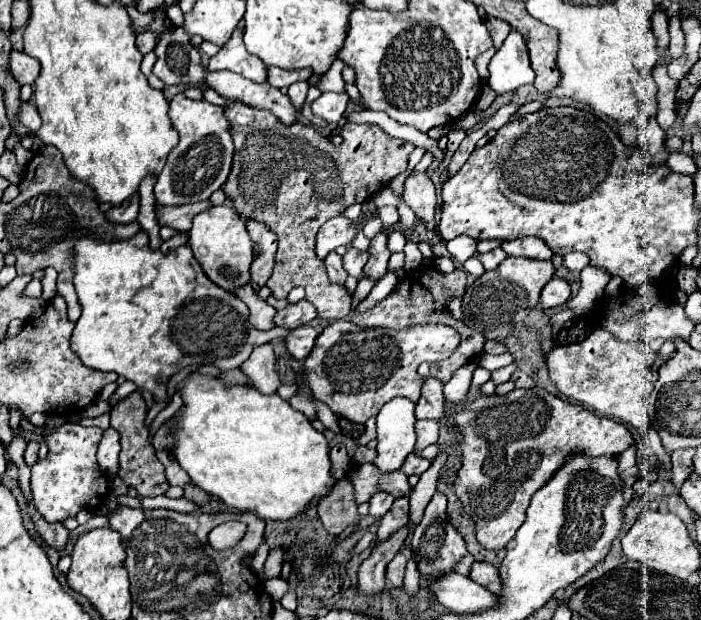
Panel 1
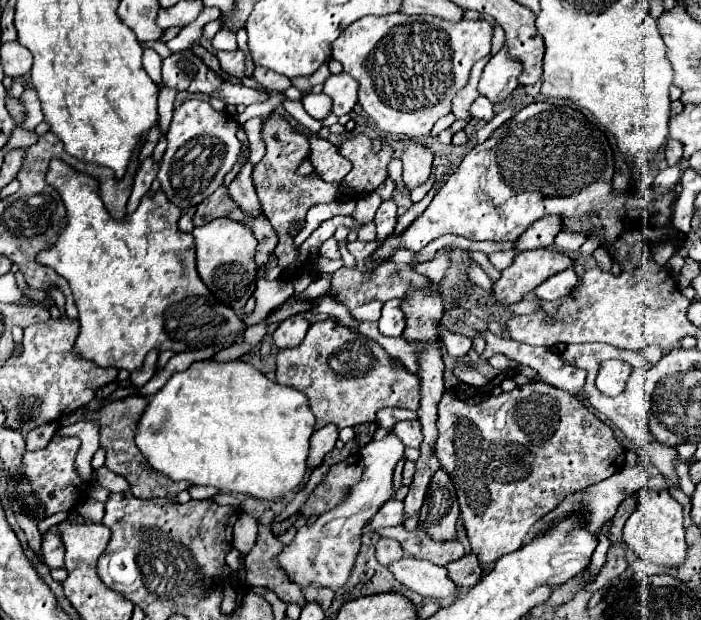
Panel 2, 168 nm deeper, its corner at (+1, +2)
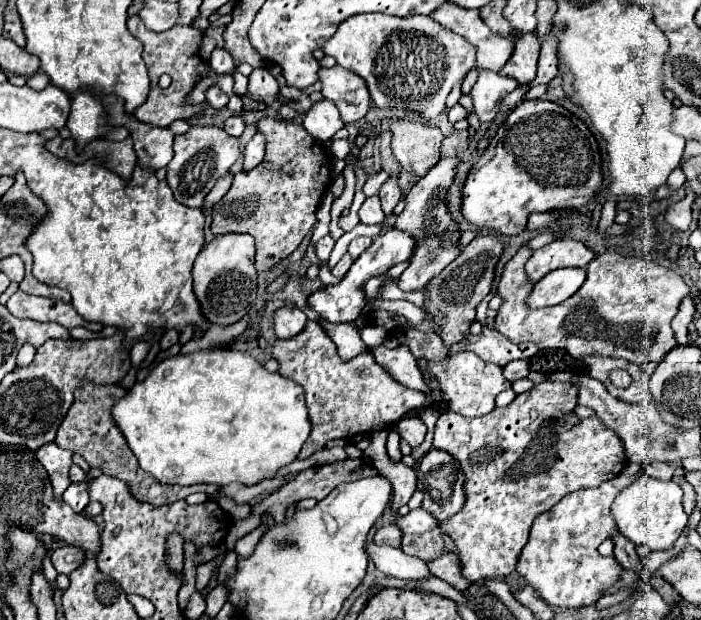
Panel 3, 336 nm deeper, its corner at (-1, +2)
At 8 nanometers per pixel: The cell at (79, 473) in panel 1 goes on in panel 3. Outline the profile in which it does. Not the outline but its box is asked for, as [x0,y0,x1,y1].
[36,442,72,498]

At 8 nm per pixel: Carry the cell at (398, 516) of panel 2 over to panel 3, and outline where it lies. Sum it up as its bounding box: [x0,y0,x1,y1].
[394,508,438,534]

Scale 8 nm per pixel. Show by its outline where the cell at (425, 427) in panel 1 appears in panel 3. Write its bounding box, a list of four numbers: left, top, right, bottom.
[398,418,426,448]

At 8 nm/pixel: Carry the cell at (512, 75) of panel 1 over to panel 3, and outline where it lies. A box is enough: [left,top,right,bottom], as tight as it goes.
[472,70,518,122]

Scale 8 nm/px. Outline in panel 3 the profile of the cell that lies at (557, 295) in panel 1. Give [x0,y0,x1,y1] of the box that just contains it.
[528,268,586,308]

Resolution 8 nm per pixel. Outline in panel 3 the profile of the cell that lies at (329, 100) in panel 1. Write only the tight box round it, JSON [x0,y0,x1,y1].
[318,66,370,122]

